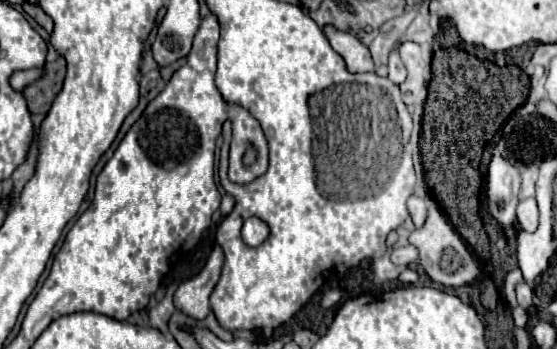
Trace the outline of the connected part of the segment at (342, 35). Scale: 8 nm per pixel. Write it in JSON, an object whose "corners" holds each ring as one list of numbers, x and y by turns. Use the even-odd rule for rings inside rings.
{"corners":[[324,25,324,35,328,37,332,49,344,59,350,73,374,71,374,63,368,47,348,31,340,31,334,25]]}

